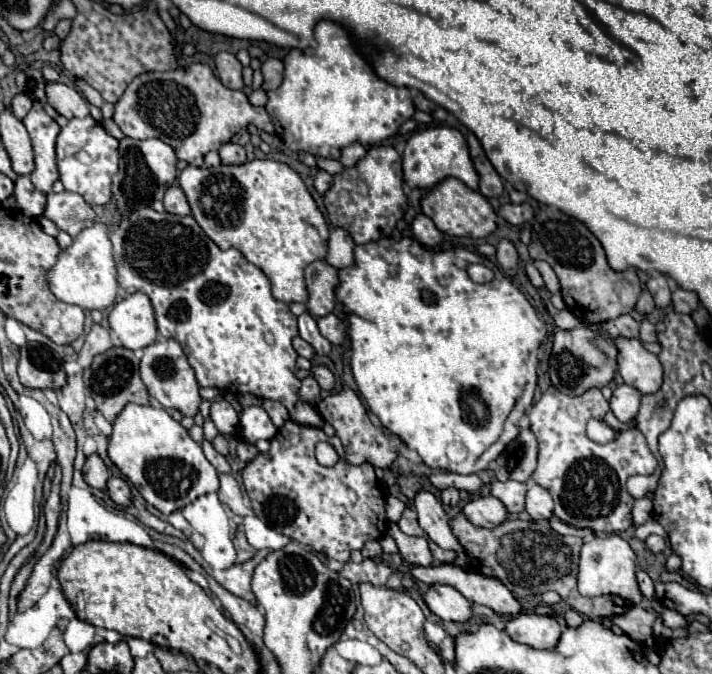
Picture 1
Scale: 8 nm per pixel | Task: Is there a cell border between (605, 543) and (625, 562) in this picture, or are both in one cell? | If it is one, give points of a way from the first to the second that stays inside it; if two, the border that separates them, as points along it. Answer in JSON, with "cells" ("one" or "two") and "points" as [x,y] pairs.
{"cells":"one","points":[[616,552]]}

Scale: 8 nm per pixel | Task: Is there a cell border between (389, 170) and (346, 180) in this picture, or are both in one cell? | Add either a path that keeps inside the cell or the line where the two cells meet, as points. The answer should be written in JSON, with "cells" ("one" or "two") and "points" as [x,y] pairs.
{"cells":"one","points":[[367,174]]}

